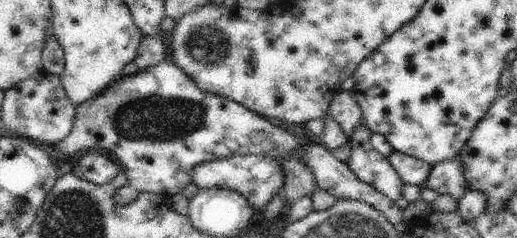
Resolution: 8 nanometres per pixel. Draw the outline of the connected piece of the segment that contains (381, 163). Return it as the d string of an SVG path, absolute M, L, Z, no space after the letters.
M364 123L354 127L353 133L349 137L352 154L347 165L361 181L375 187L378 192L389 197L391 201L395 201L401 195L401 187L405 183L387 158L371 145L372 134Z

